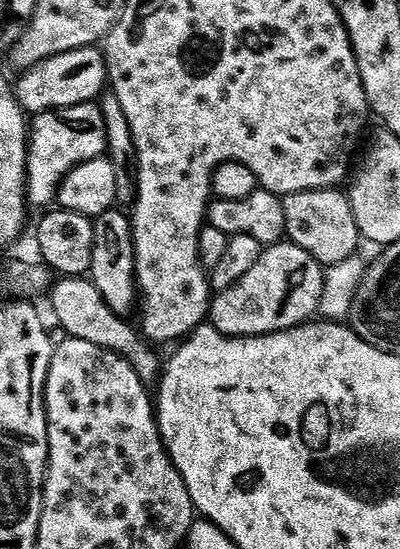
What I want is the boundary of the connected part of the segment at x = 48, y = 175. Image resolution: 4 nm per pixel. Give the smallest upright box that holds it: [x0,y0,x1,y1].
[25,103,107,206]

